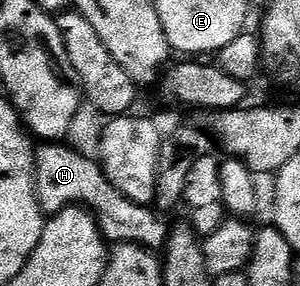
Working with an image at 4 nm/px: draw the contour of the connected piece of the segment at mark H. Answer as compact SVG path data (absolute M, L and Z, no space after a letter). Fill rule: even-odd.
M42 144L34 155L34 173L38 203L42 206L43 215L53 216L70 206L80 206L94 215L107 243L131 242L155 252L165 247L170 237L171 223L166 223L162 219L165 217L150 206L141 206L128 200L128 196L121 194L107 180L106 173L95 159L84 157L68 144Z

